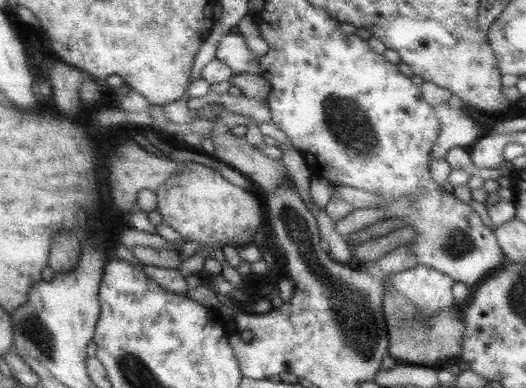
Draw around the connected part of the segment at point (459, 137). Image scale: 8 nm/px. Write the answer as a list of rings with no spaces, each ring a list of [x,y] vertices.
[[[459,102],[440,104],[434,111],[441,123],[441,132],[429,157],[430,163],[437,159],[445,159],[448,151],[454,147],[472,147],[476,141],[486,136],[482,133],[482,125],[478,125],[470,115],[464,113]]]

